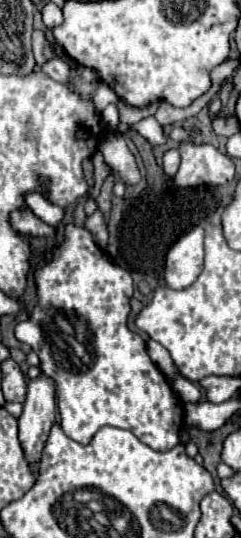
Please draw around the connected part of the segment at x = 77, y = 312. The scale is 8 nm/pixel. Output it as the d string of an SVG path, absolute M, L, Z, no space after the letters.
M68 225L64 235L66 237L54 251L52 261L36 269L38 301L30 317L16 325L16 339L28 343L38 353L40 369L56 381L60 425L70 439L88 443L100 427L110 425L132 431L154 451L168 451L178 445L182 407L162 371L148 357L144 339L128 329L130 297L134 293L132 275L114 265L84 227Z

